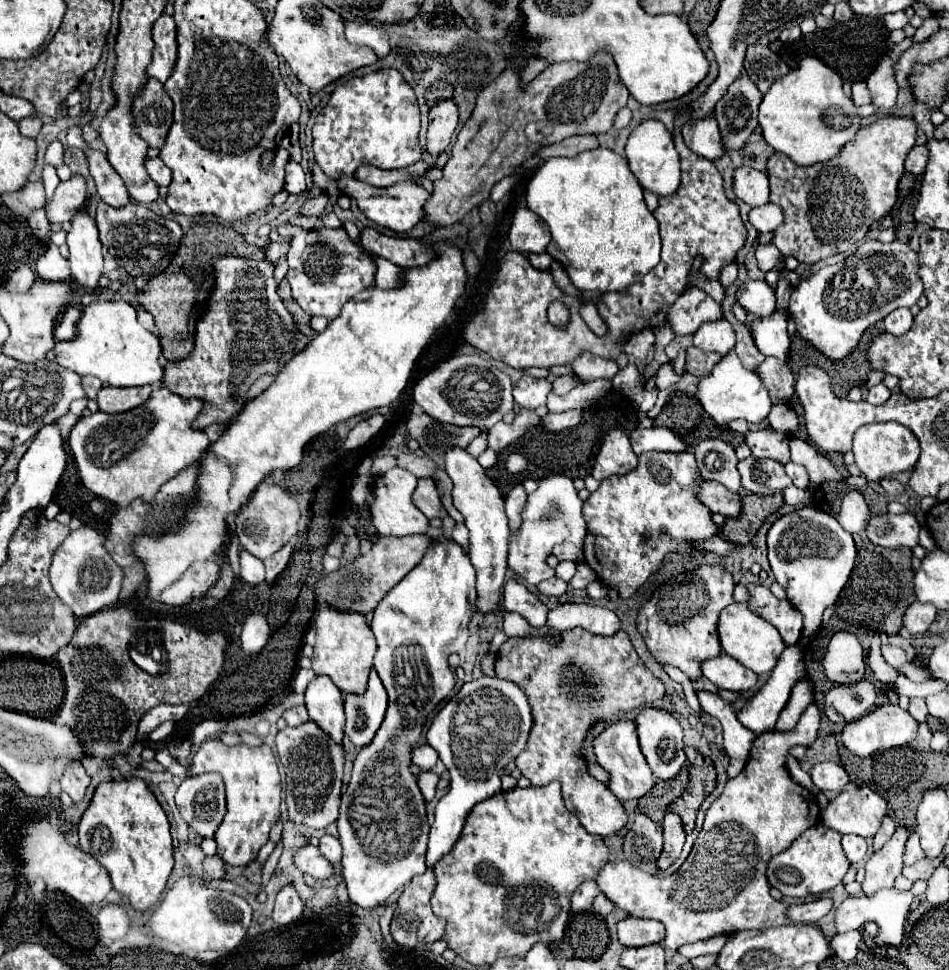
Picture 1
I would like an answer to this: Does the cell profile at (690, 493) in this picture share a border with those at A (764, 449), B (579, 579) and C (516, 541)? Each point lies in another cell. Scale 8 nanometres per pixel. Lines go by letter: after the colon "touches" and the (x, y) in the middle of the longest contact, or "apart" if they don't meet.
A: apart
B: touches (591, 568)
C: touches (585, 522)

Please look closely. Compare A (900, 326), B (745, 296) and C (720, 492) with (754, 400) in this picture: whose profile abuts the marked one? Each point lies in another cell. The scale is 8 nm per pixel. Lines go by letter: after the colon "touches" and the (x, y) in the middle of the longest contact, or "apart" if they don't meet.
A: apart
B: apart
C: apart

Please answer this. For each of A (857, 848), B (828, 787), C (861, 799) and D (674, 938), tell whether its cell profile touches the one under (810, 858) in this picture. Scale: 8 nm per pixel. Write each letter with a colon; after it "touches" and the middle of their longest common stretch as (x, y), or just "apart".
A: touches (844, 852)
B: apart
C: touches (830, 828)
D: touches (784, 850)

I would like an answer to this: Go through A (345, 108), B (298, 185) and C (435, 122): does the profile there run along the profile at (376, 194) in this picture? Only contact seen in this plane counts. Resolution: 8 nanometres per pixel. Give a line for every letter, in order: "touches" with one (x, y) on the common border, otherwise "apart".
A: touches (344, 176)
B: apart
C: apart

